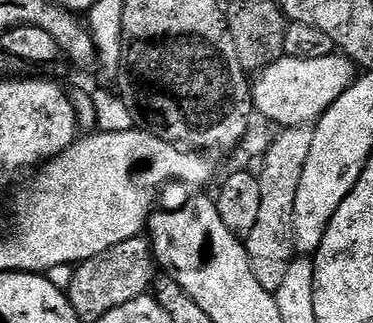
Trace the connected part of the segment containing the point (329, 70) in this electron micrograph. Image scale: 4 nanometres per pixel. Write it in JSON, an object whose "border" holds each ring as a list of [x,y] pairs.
{"border":[[[334,51],[319,59],[295,59],[282,55],[252,78],[253,105],[267,120],[281,125],[277,127],[282,130],[297,131],[302,128],[300,125],[309,127],[317,122],[335,99],[353,86],[354,80],[354,64],[340,52]]]}

